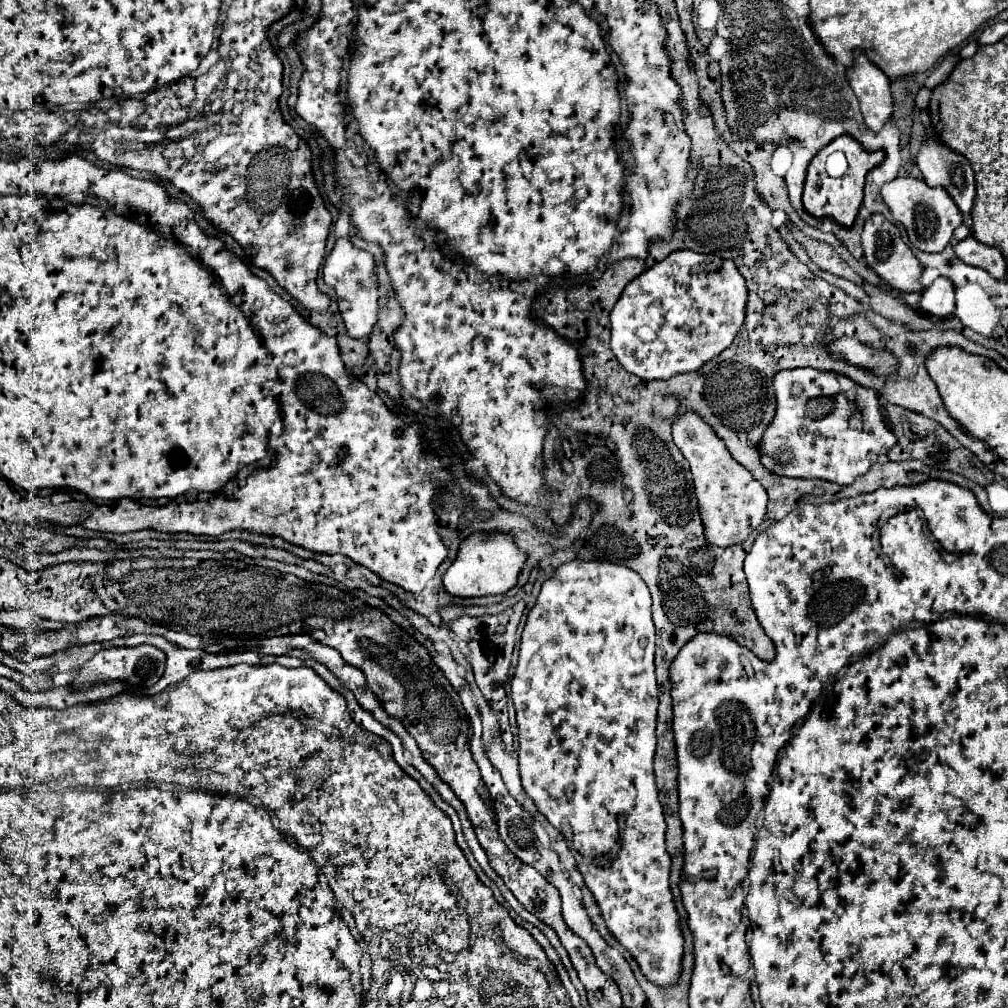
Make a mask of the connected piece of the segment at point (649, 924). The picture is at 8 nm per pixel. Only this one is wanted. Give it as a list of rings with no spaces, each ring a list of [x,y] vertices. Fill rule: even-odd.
[[[573,560],[559,566],[557,572],[543,582],[537,602],[527,616],[521,634],[519,664],[511,680],[511,696],[517,712],[523,790],[553,828],[563,832],[563,824],[570,824],[573,848],[585,858],[605,856],[615,848],[619,838],[621,852],[613,864],[605,868],[581,868],[581,874],[611,934],[631,952],[643,976],[663,988],[675,986],[681,980],[683,932],[669,888],[671,856],[665,850],[665,822],[653,776],[655,718],[659,704],[653,656],[655,626],[651,618],[651,596],[639,574],[621,564]],[[589,700],[597,700],[597,726],[591,726],[589,720]]]

